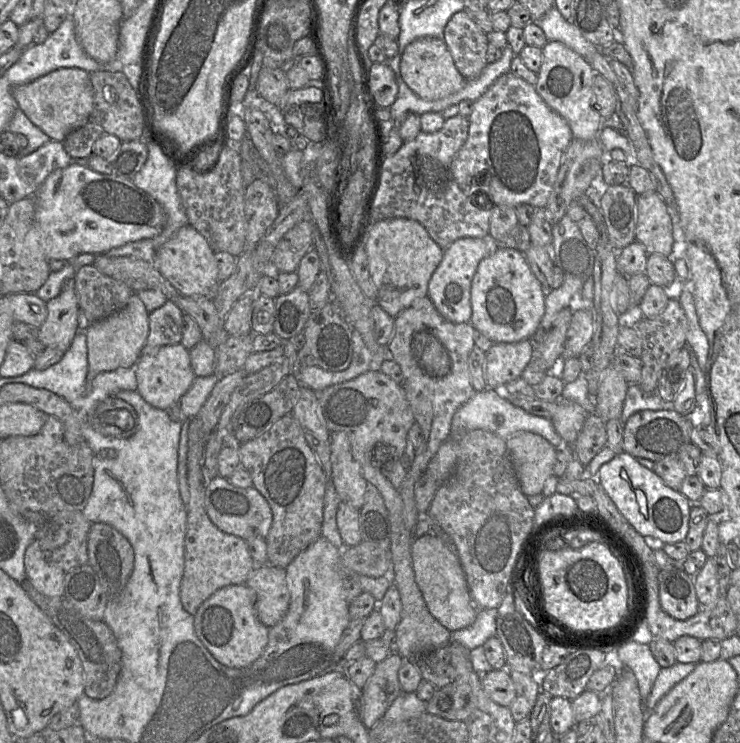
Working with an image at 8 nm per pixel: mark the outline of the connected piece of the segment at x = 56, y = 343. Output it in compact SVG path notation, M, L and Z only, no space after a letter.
M75 279L67 280L60 294L46 302L47 317L38 329L38 341L46 348L67 351L79 330L80 308L75 292Z

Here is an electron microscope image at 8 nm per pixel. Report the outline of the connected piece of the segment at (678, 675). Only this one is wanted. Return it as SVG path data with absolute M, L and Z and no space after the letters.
M676 662L671 667L660 669L651 692L644 700L644 722L646 721L646 711L652 711L658 702L676 684L686 678L695 669L696 664Z

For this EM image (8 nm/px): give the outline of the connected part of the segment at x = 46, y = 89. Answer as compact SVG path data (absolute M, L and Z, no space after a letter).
M60 68L30 83L17 85L12 95L18 108L51 140L63 142L74 130L88 121L94 102L90 74L79 68Z

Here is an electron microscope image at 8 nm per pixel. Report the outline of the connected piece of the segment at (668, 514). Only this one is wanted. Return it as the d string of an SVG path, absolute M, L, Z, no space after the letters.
M620 452L603 464L596 476L599 485L628 523L645 539L659 544L684 541L689 530L692 503L627 452Z

